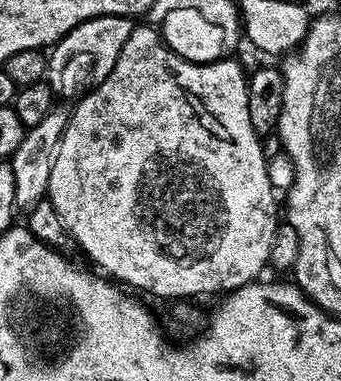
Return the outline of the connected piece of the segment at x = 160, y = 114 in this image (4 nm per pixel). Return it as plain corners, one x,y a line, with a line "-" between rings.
138,24
121,48
115,67
107,78
82,94
76,102
78,107
70,110
70,119
58,145
58,155
54,158
52,176
46,189
50,203
52,208
56,208
56,216
60,216
62,229
70,235
73,245
78,245
99,266
95,266
99,271
127,287
135,286
130,287
135,291
143,290
138,291
143,295
155,294
169,300
194,300
197,294
222,296
247,286
261,275
258,273
262,269
267,269
272,236
276,236
280,221
280,206
274,203
274,186
270,183
270,170
266,167
266,154
262,151
263,139
252,128
252,119
248,116
248,74
242,71
240,63
234,61
233,57
228,57
218,62
189,62
168,49
154,26

